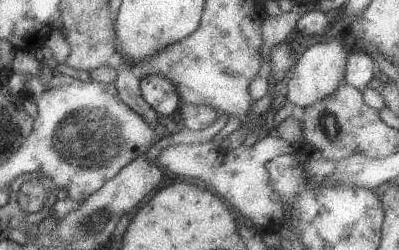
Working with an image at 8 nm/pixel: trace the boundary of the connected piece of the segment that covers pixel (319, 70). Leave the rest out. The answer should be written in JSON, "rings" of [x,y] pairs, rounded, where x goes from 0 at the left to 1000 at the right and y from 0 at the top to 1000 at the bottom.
{"rings":[[[842,152],[774,184],[752,216],[737,260],[732,308],[717,336],[714,400],[722,400],[734,424],[767,432],[767,424],[817,392],[817,384],[827,384],[832,364],[842,360],[850,332],[862,316],[870,236],[862,184]]]}

